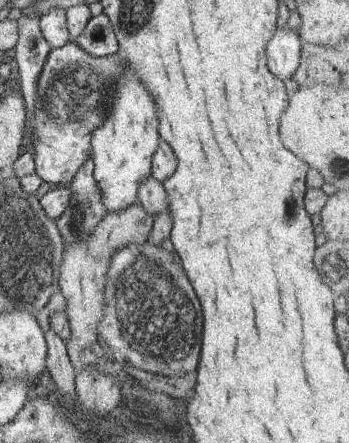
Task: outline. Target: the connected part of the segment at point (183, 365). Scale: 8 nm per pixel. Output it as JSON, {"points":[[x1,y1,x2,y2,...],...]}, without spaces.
{"points":[[147,242,125,246,110,258,104,291,105,315,102,323,98,324,98,336,105,339,119,366,139,368,163,377,185,376,185,373,197,369,203,331,201,309,183,267,173,263,173,257,173,253,167,253,160,245]]}

